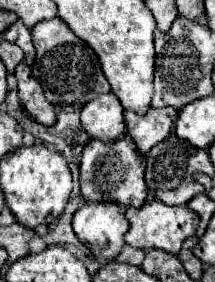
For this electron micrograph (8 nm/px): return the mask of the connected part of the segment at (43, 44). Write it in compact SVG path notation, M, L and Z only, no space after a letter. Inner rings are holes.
M54 17L34 25L32 43L36 47L36 61L32 65L32 75L42 85L46 99L54 103L60 111L78 113L88 101L110 91L110 85L102 73L96 53L82 39L78 39L62 19Z

